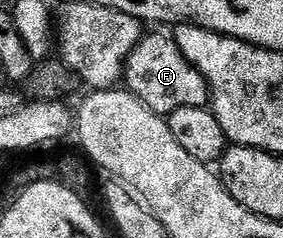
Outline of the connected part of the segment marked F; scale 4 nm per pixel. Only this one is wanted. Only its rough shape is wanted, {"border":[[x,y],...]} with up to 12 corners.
{"border":[[146,34],[123,83],[162,117],[209,107],[207,81],[168,34]]}

